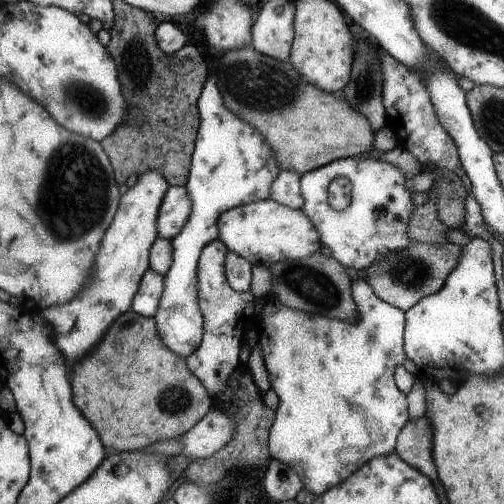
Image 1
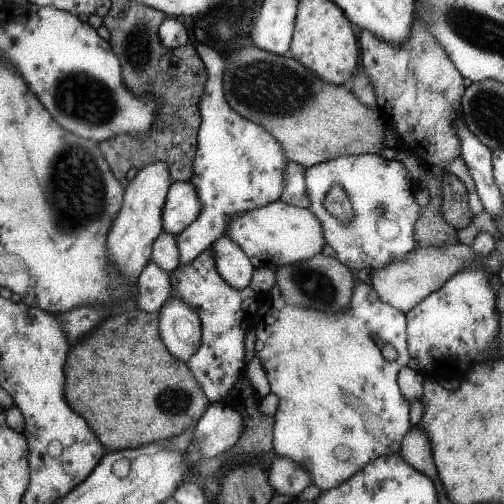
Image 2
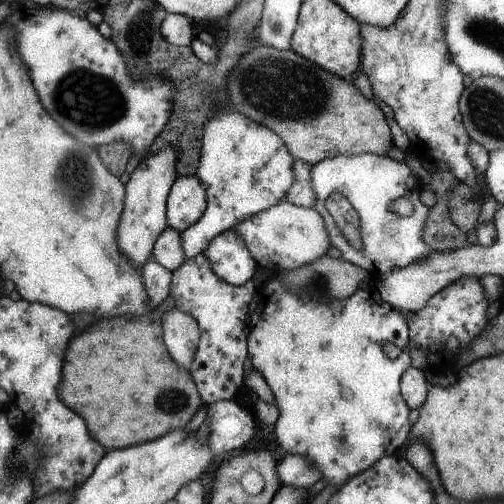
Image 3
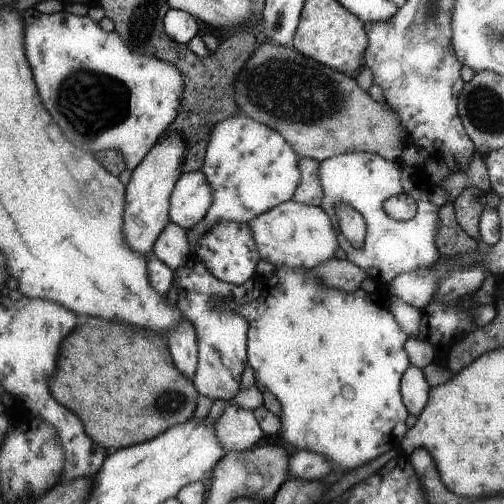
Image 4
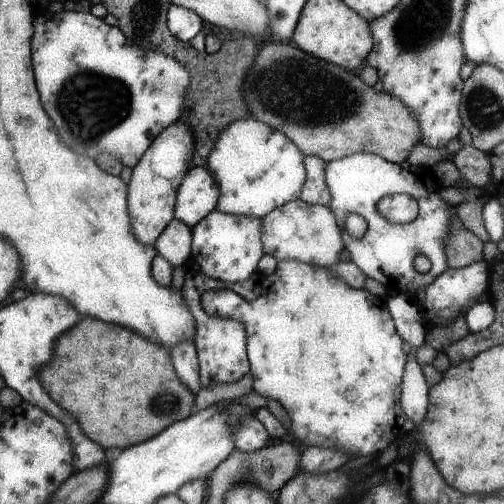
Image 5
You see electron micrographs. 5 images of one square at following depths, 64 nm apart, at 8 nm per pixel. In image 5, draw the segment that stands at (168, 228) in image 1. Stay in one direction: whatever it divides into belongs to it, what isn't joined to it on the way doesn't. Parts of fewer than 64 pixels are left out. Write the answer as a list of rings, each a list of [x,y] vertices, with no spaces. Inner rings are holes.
[[[205,166],[191,168],[177,188],[175,220],[181,220],[193,228],[199,220],[215,210],[217,200],[219,186],[215,182],[215,176]]]

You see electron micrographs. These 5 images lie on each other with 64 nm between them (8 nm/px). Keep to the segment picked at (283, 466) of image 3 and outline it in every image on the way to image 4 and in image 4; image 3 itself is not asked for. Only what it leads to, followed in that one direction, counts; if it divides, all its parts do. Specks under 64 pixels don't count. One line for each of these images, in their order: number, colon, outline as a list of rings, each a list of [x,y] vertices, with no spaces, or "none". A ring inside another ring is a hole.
4: [[[299,450],[289,458],[289,478],[323,480],[333,470],[333,462],[311,450]]]

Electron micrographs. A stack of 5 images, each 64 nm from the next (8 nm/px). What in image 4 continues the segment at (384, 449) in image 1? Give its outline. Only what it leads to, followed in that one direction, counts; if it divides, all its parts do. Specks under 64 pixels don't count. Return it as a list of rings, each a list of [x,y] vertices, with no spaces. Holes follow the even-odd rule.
[[[279,266],[271,278],[265,280],[265,290],[263,296],[235,308],[235,314],[243,316],[249,324],[247,328],[247,364],[255,370],[255,384],[257,388],[263,388],[267,392],[271,392],[277,402],[281,404],[281,430],[279,430],[279,438],[299,450],[311,450],[317,452],[321,456],[325,456],[329,462],[333,462],[333,470],[341,470],[343,474],[349,470],[355,470],[371,460],[375,460],[377,456],[385,454],[387,450],[399,450],[401,440],[407,434],[407,426],[405,426],[405,418],[409,416],[407,408],[403,406],[403,398],[401,398],[401,390],[399,390],[399,380],[401,374],[405,372],[409,364],[407,354],[403,352],[403,344],[407,340],[407,334],[397,326],[393,314],[389,312],[389,296],[381,290],[377,290],[375,294],[365,294],[361,288],[355,292],[343,292],[337,288],[323,288],[319,286],[313,276],[307,272],[307,268],[289,268],[289,266]]]

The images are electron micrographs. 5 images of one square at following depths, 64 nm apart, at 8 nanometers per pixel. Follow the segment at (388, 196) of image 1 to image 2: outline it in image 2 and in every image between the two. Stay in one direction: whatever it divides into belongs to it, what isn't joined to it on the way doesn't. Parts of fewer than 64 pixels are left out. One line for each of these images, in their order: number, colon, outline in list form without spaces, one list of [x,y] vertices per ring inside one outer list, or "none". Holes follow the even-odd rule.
2: [[[375,154],[339,156],[307,168],[303,180],[311,200],[309,210],[319,218],[325,242],[335,250],[335,258],[347,268],[355,268],[365,276],[367,272],[383,270],[393,260],[403,260],[419,248],[415,240],[415,222],[421,216],[421,206],[417,206],[413,198],[419,186],[409,178],[401,162],[383,160]],[[331,186],[343,186],[351,200],[355,214],[349,224],[341,224],[323,206]]]

